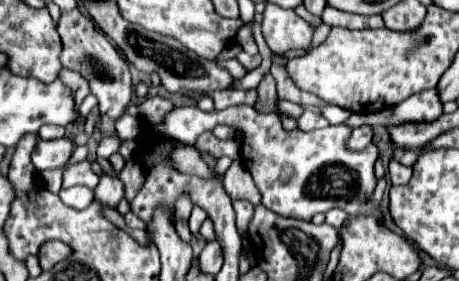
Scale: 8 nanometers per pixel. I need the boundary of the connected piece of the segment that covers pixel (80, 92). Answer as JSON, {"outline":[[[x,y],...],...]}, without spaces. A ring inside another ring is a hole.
{"outline":[[[62,69],[60,71],[60,79],[74,91],[74,99],[76,99],[76,105],[80,105],[80,101],[90,93],[90,87],[88,87],[88,81],[84,81],[84,77],[80,77],[80,73],[76,71],[70,71],[70,69]]]}

